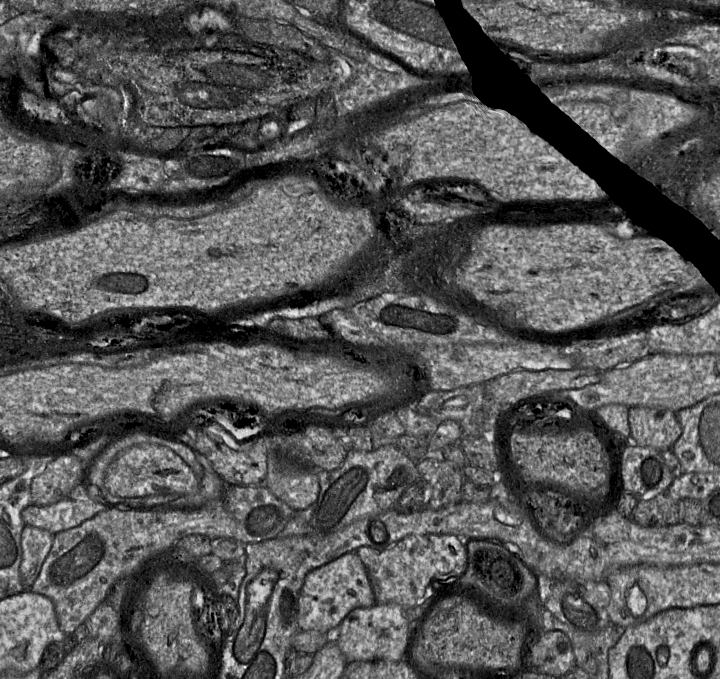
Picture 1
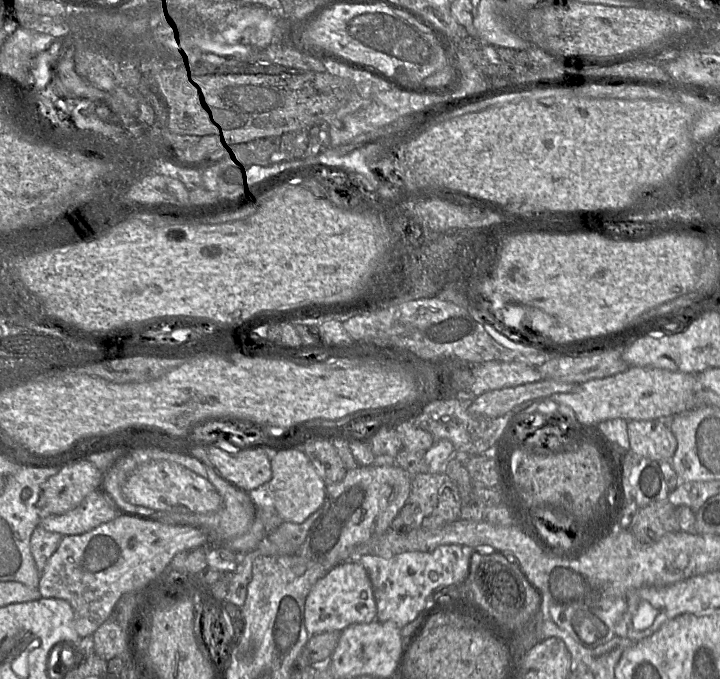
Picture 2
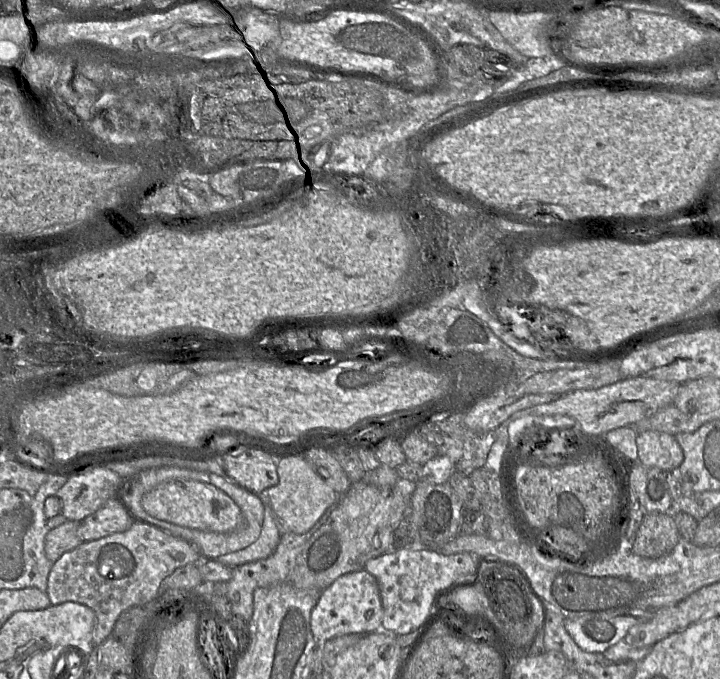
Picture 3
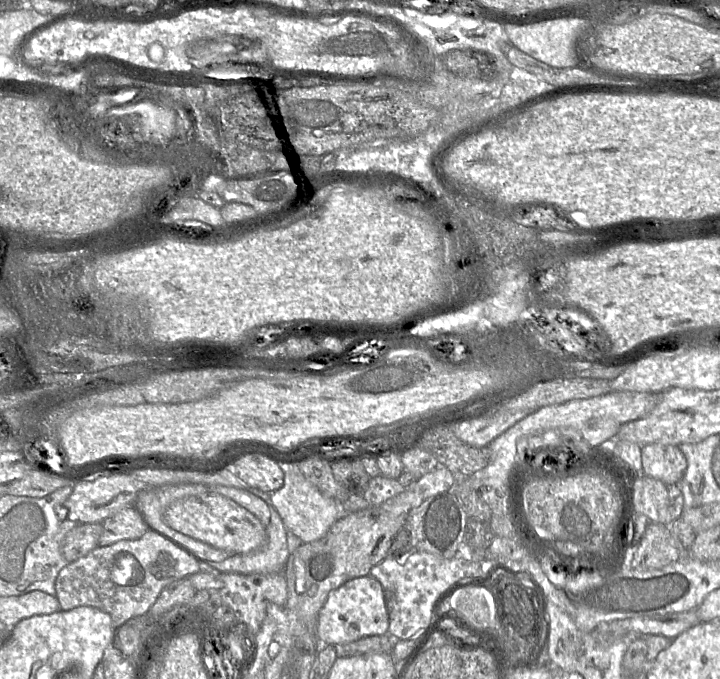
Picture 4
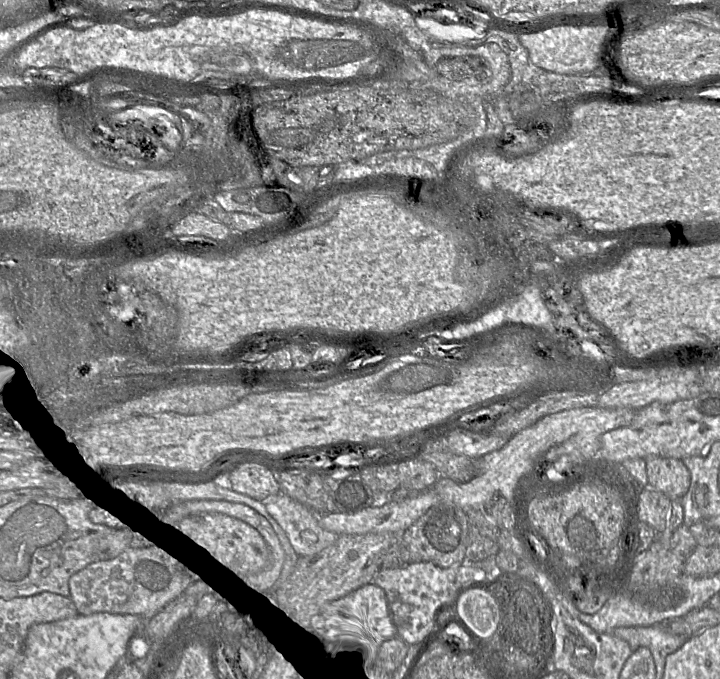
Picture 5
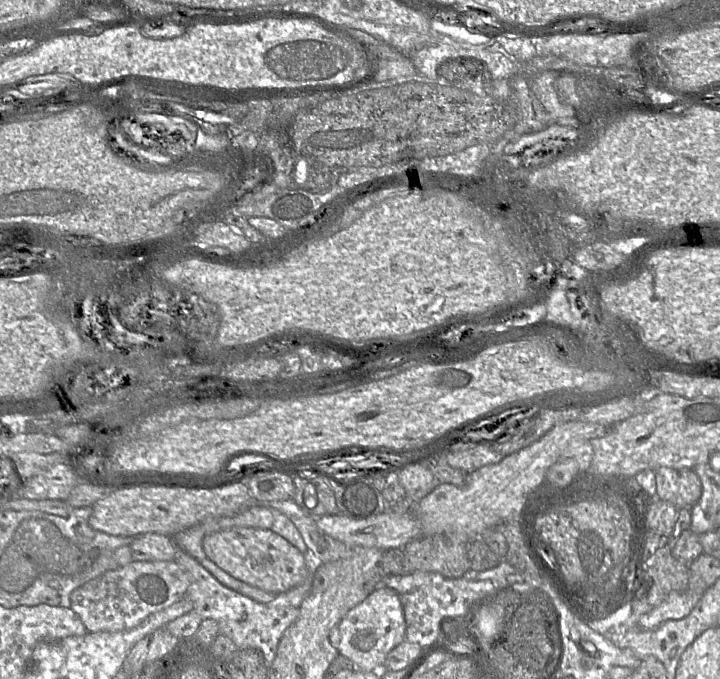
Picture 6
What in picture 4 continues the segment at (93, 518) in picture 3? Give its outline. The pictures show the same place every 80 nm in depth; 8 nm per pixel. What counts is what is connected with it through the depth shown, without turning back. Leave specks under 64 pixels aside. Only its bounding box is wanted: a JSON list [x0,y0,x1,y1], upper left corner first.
[99,507,149,546]

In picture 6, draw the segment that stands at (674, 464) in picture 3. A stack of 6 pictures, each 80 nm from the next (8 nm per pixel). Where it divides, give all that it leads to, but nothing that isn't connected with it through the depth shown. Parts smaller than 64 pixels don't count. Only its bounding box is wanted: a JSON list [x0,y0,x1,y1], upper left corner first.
[654,467,702,508]

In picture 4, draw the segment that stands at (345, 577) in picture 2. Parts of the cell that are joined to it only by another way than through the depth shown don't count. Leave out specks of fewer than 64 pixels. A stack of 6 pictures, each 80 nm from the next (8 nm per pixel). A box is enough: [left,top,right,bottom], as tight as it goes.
[315,575,388,646]

